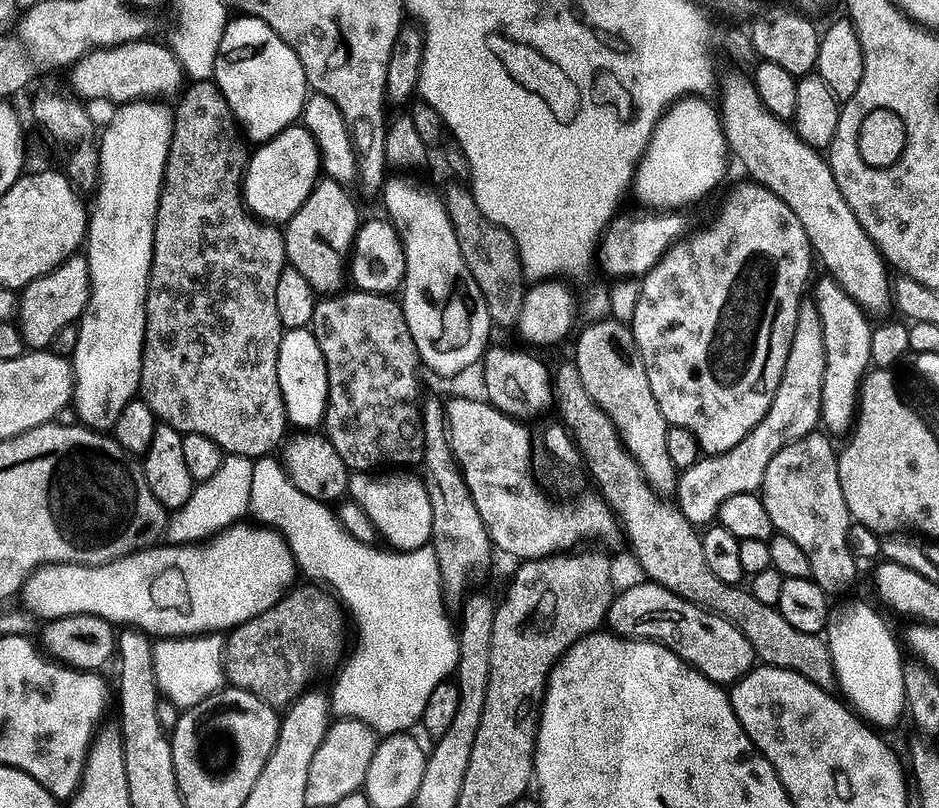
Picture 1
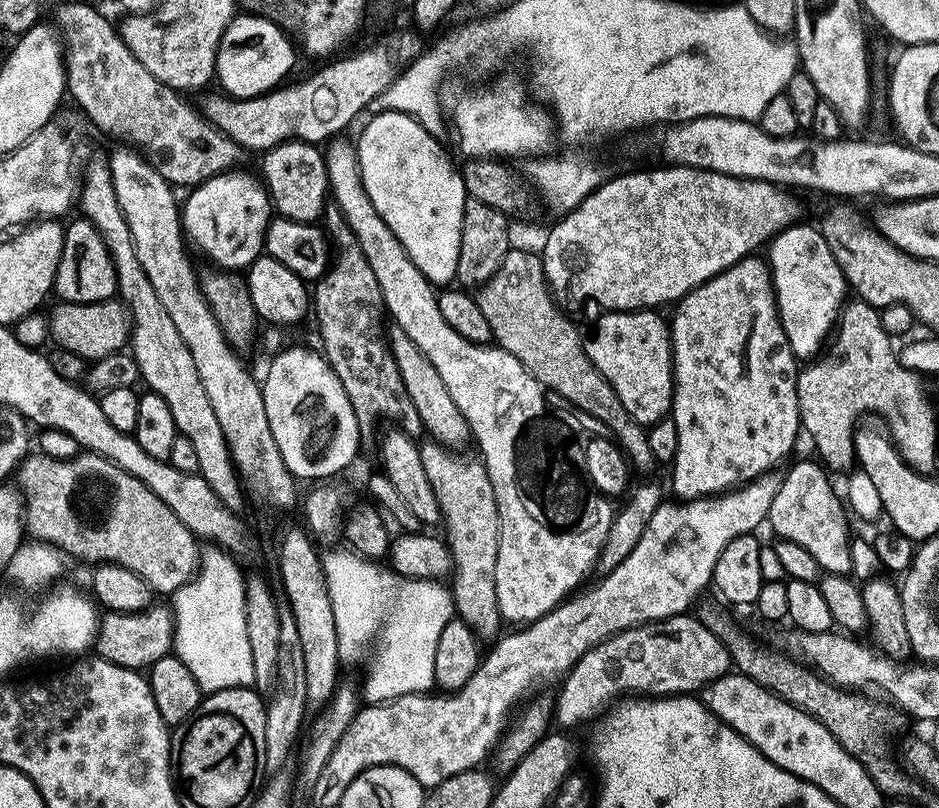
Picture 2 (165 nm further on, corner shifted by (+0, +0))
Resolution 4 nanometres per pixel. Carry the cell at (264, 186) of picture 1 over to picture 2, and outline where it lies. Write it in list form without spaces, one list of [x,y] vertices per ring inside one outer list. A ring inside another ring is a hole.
[[[231,172],[226,175],[216,176],[213,179],[208,180],[206,183],[201,184],[195,189],[189,196],[191,196],[186,204],[182,208],[182,228],[189,240],[189,243],[195,244],[195,246],[202,252],[204,252],[220,269],[224,272],[242,272],[250,268],[252,264],[265,253],[267,245],[268,227],[274,219],[274,205],[271,200],[271,196],[268,193],[265,185],[261,182],[257,182],[250,176],[242,175],[242,172]]]

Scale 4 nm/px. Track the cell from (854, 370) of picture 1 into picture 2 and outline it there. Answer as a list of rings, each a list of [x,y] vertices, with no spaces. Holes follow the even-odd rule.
[[[800,227],[787,228],[771,241],[770,267],[772,285],[776,288],[776,305],[784,324],[784,333],[788,335],[788,343],[792,345],[797,361],[812,362],[825,351],[830,337],[835,333],[849,303],[850,289],[848,279],[834,258],[834,250],[830,250],[830,242],[826,242],[823,231]]]

